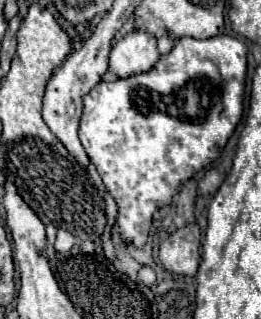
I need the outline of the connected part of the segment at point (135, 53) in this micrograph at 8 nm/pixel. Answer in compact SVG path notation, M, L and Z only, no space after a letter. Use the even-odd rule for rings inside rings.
M131 31L113 45L109 55L109 71L125 79L151 71L157 61L157 39L143 31Z

